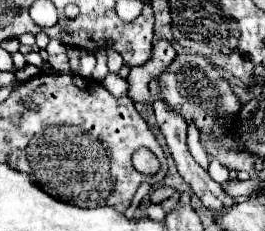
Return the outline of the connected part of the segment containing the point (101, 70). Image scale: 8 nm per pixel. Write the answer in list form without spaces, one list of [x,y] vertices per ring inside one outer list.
[[[100,49],[96,53],[96,59],[98,59],[98,63],[96,63],[94,71],[92,71],[92,79],[94,81],[104,81],[104,77],[108,75],[108,65],[106,65],[106,53],[104,53],[104,49]]]

